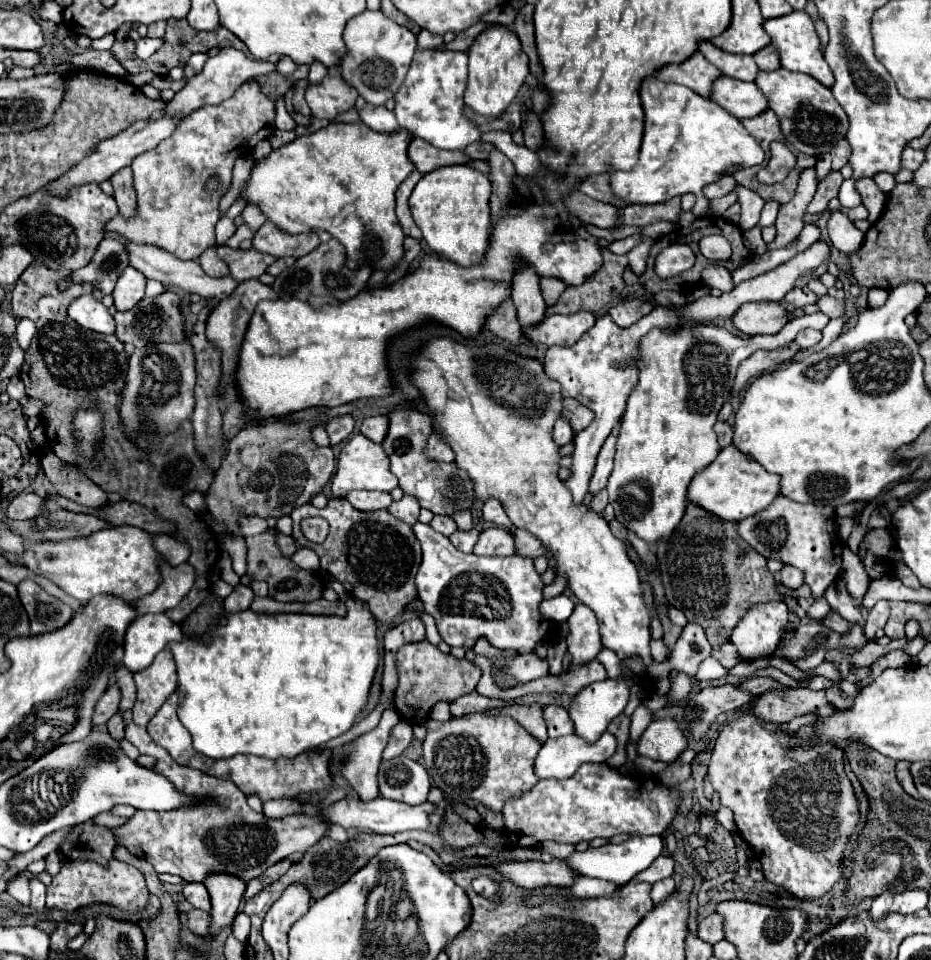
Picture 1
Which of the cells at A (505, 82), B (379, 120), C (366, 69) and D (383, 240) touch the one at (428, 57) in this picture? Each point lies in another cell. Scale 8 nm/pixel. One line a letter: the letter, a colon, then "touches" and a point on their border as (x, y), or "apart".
A: touches (467, 77)
B: touches (396, 118)
C: touches (407, 73)
D: touches (407, 130)

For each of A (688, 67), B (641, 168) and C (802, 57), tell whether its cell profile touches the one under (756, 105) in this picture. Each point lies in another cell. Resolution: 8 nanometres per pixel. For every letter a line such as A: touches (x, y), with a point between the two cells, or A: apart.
A: touches (712, 84)
B: touches (723, 108)
C: apart

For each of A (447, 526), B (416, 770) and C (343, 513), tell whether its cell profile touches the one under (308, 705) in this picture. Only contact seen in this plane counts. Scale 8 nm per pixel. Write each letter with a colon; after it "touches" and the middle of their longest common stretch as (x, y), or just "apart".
A: apart
B: apart
C: touches (367, 607)

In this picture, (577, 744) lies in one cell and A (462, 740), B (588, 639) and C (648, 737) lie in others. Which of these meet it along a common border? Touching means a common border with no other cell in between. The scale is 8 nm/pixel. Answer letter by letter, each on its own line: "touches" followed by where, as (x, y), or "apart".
A: touches (533, 764)
B: apart
C: apart

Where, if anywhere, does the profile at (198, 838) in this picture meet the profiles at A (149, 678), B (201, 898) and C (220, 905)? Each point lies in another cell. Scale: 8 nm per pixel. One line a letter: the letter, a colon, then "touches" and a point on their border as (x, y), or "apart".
A: touches (138, 725)
B: touches (193, 881)
C: touches (226, 872)

